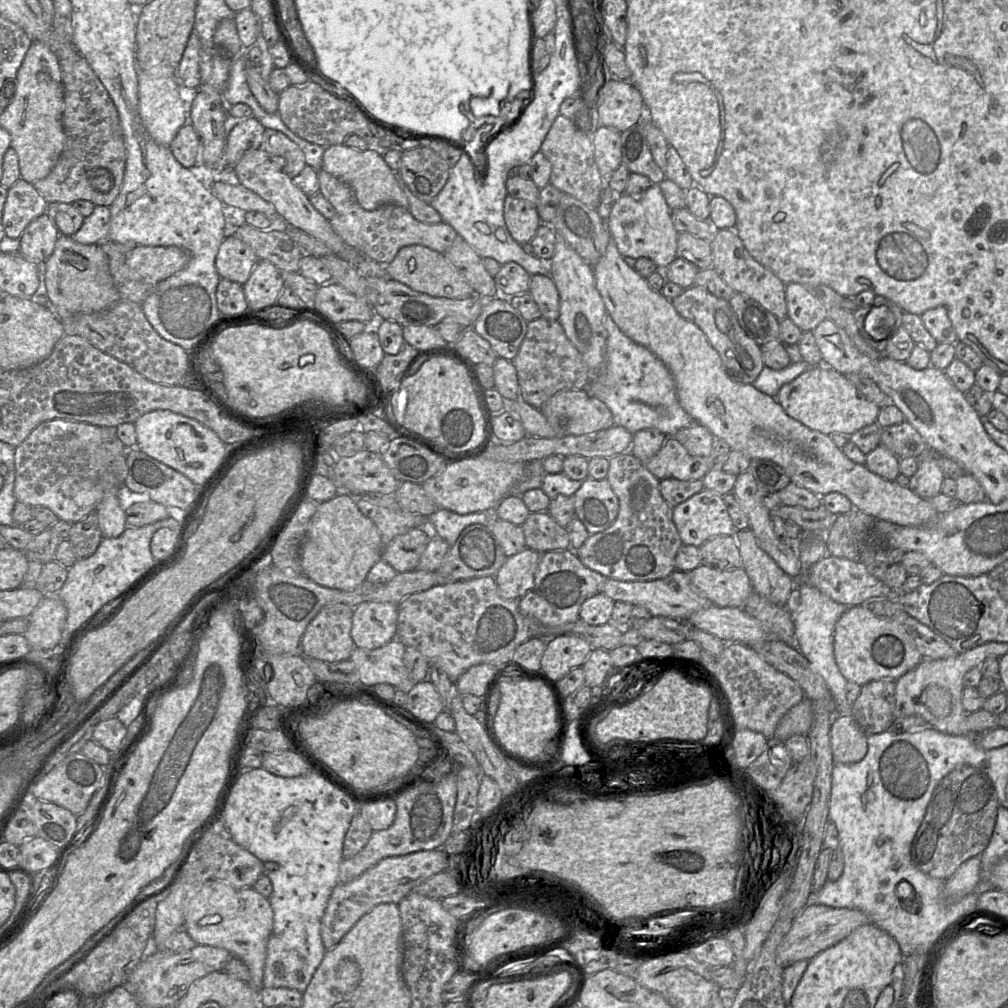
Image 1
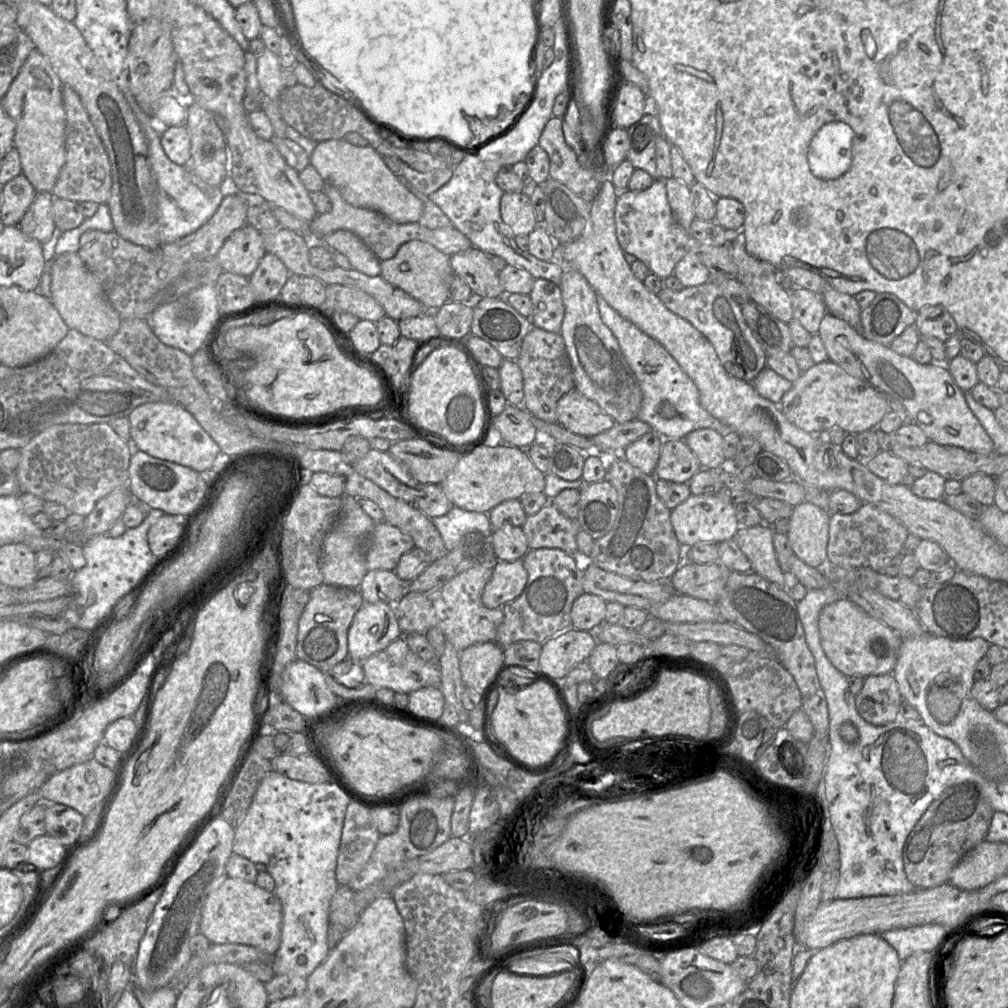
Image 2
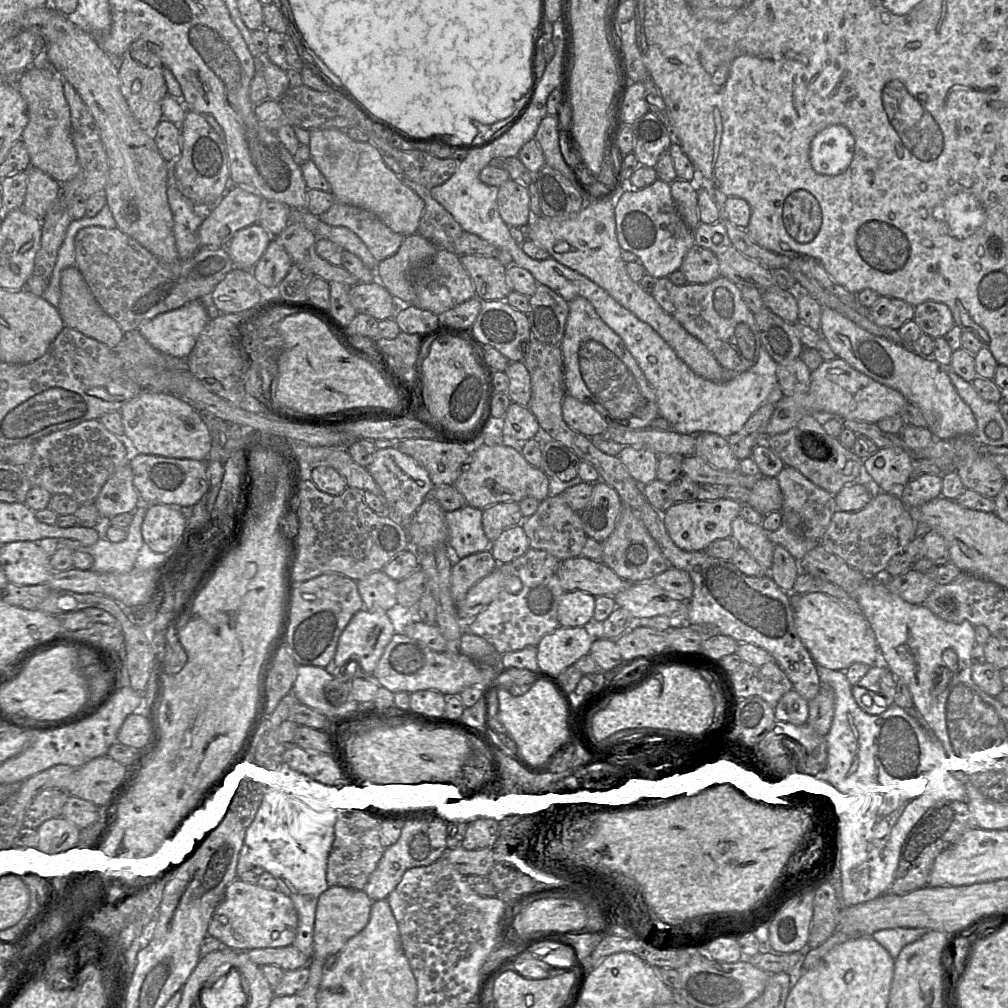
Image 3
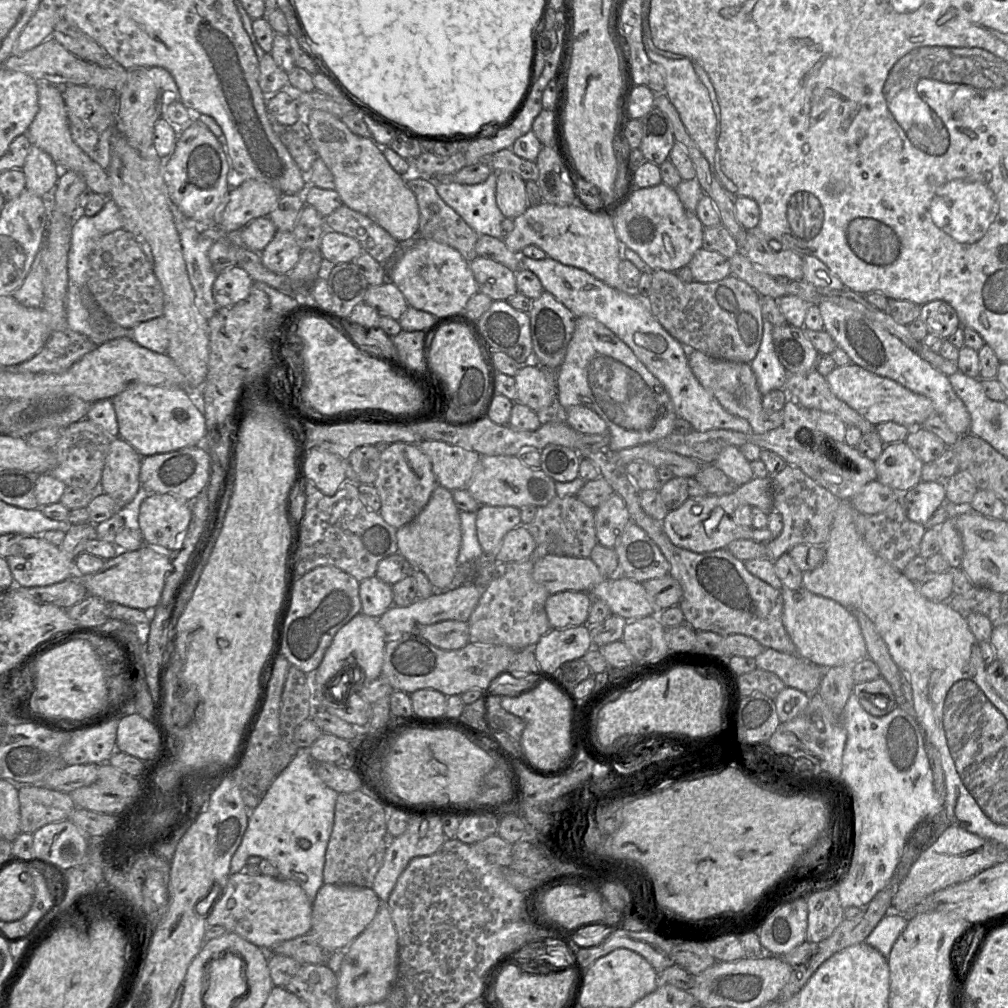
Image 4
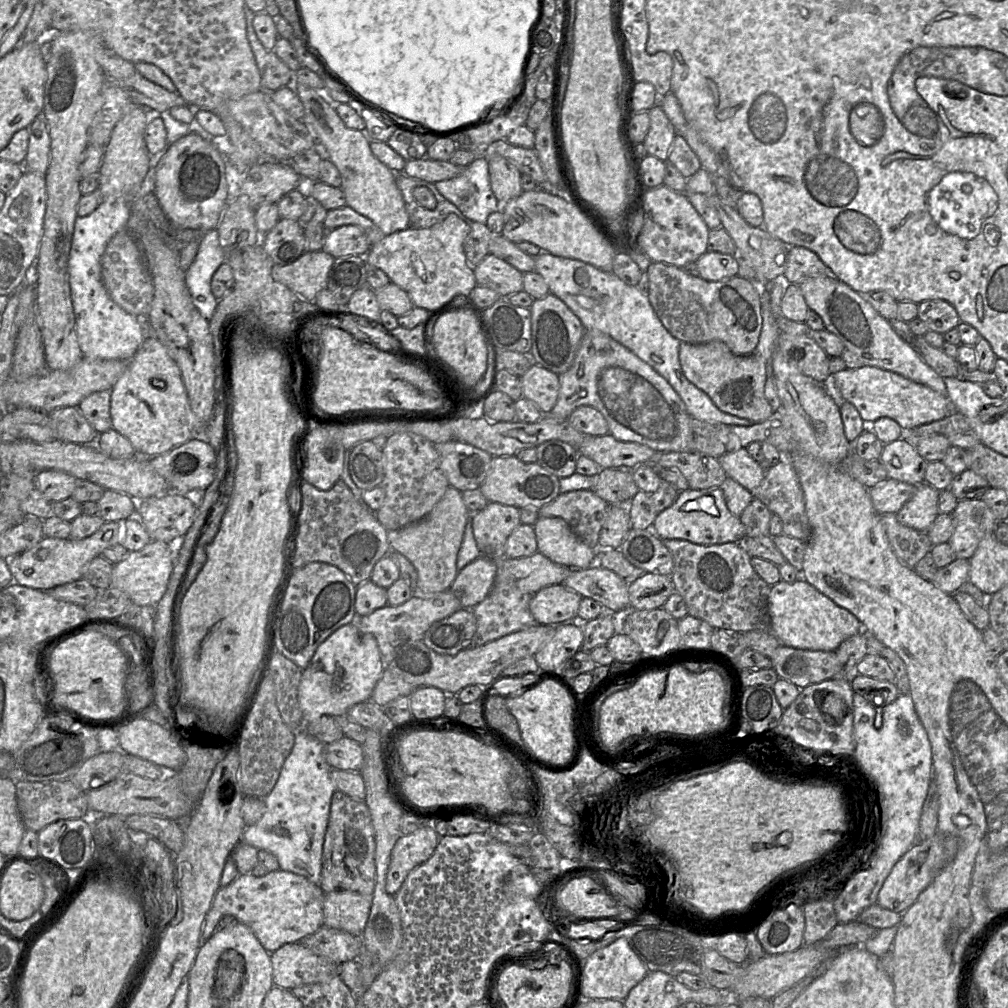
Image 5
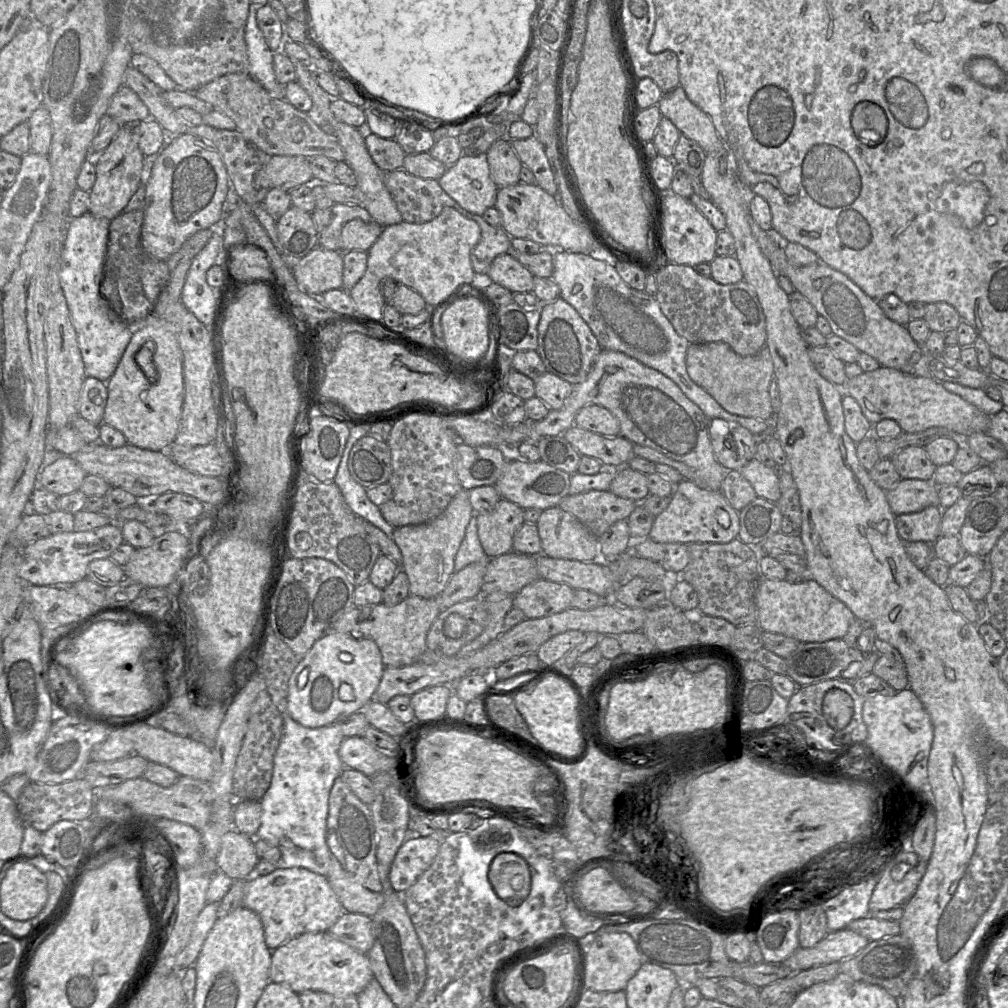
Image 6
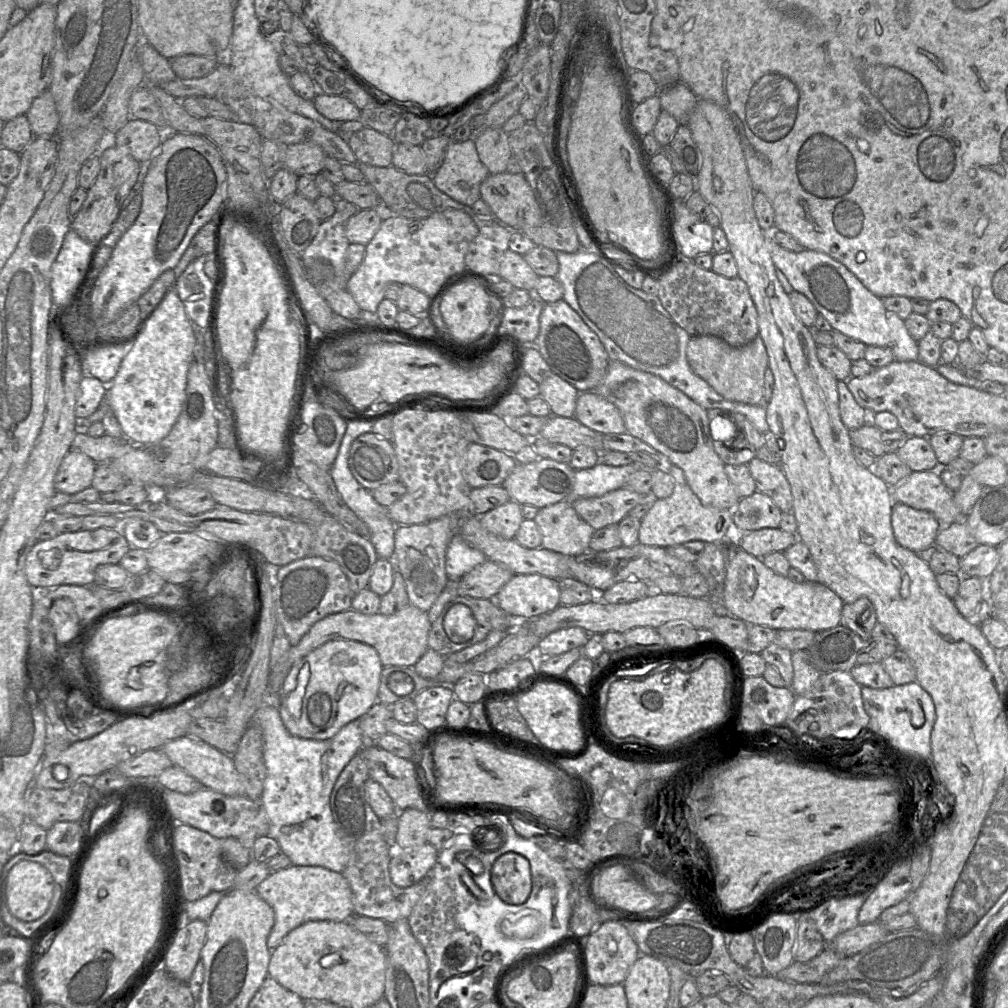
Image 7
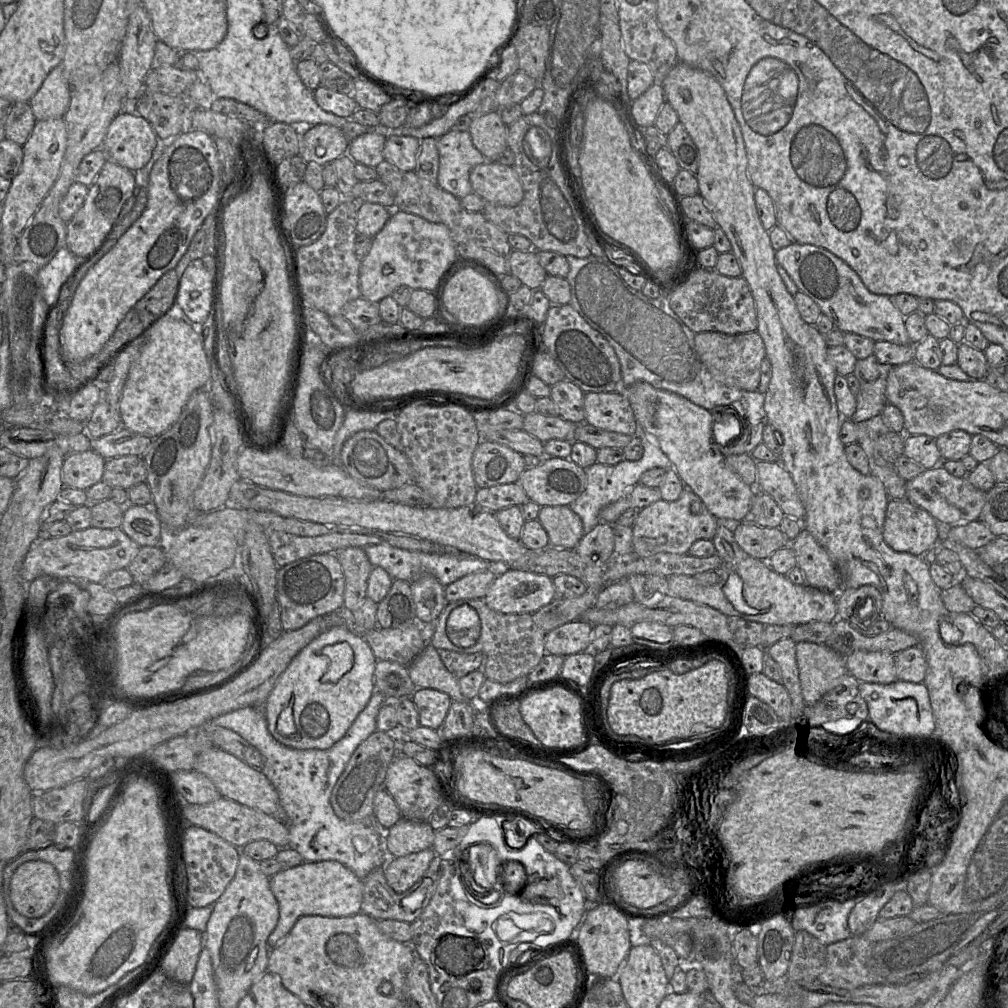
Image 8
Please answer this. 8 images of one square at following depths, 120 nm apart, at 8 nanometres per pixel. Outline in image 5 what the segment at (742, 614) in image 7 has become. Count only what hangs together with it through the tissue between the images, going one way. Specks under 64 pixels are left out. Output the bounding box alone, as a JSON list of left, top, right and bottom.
[768,578,863,651]

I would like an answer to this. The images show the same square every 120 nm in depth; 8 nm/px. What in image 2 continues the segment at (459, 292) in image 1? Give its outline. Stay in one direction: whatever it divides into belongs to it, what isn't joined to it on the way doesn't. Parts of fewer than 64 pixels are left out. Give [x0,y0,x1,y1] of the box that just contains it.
[380,240,454,311]

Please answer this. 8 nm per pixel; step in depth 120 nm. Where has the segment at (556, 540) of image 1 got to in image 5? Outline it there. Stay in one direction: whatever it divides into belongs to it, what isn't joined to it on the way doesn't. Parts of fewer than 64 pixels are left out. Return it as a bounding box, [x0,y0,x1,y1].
[539,490,610,549]

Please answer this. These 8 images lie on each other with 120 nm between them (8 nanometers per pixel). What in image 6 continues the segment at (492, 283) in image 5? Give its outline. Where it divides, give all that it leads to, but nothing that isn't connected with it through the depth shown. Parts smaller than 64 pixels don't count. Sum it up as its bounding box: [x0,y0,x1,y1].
[487,253,534,293]

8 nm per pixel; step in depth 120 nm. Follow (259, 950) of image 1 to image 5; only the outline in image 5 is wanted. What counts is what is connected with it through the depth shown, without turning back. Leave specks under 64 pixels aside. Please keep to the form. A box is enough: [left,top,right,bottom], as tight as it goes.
[201,871,325,953]

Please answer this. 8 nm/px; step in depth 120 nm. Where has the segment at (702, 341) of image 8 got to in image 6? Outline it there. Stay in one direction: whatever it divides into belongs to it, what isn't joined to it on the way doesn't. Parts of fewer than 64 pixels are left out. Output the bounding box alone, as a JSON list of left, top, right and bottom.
[685,341,774,422]

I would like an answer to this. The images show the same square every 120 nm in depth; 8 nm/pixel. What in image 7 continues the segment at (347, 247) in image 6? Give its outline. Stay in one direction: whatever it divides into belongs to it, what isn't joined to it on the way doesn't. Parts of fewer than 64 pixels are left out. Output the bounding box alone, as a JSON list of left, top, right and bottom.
[346,208,383,245]

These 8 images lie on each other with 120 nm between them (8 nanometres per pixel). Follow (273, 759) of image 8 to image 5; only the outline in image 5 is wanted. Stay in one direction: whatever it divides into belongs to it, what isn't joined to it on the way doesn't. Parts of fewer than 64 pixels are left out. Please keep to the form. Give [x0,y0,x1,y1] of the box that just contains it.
[240,729,338,885]

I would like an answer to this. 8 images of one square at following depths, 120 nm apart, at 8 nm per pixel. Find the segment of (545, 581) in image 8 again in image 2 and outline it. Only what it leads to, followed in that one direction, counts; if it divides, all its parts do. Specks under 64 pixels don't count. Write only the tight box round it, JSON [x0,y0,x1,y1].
[571,593,607,631]

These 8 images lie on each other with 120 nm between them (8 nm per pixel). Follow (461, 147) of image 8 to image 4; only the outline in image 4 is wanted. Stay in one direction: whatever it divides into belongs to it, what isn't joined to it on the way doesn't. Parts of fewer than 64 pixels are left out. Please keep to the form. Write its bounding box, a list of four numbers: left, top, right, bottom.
[437,171,505,238]

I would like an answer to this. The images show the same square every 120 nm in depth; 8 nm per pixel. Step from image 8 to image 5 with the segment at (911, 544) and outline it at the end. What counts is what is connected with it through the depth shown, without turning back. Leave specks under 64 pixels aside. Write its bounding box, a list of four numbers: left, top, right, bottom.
[896,483,940,532]

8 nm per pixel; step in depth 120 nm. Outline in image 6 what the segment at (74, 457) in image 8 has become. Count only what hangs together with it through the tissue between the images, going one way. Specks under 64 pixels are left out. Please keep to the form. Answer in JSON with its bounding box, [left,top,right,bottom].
[38,454,88,496]

